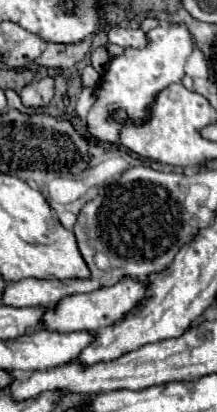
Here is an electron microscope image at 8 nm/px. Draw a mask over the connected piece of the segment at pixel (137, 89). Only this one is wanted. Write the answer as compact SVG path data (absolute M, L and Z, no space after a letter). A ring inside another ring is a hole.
M162 23L146 33L146 47L124 49L122 55L112 57L96 87L96 103L88 113L88 131L102 143L118 143L120 125L108 119L110 111L124 109L134 123L142 123L156 93L170 83L182 81L184 63L192 47L194 39L190 39L190 31L186 31L182 23Z

